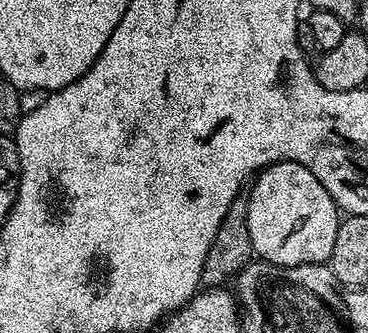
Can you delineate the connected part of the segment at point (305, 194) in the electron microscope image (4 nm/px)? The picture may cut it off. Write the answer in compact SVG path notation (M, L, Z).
M288 160L270 164L254 177L250 188L247 196L249 242L258 259L279 264L282 268L330 261L341 209L335 205L329 190L325 190L305 166Z

